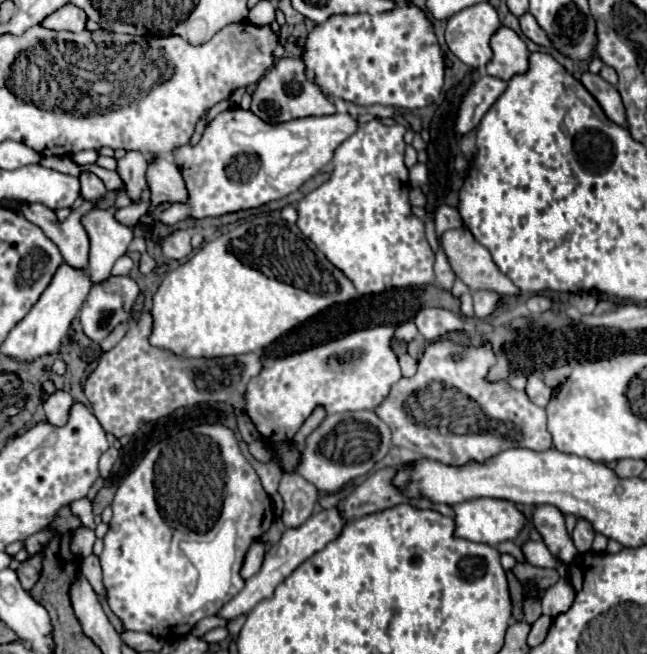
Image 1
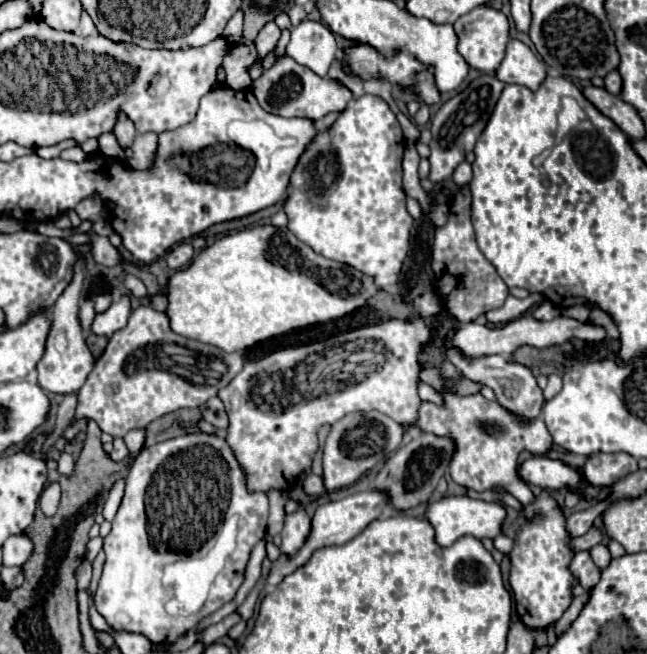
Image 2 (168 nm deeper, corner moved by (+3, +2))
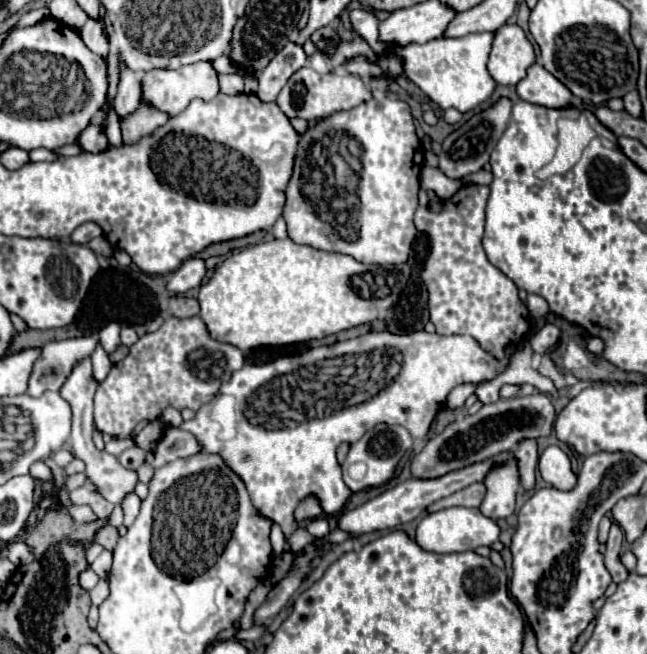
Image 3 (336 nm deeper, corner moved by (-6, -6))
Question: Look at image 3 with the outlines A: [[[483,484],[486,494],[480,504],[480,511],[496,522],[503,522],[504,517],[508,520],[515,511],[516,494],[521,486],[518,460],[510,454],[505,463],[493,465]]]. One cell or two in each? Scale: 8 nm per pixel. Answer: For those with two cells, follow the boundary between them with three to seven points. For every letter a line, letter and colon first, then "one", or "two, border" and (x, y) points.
A: one

